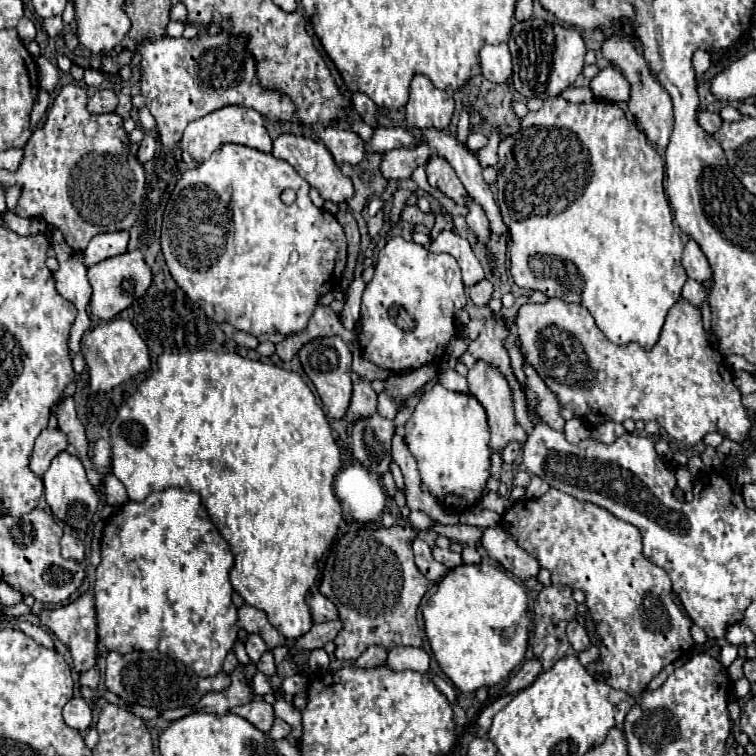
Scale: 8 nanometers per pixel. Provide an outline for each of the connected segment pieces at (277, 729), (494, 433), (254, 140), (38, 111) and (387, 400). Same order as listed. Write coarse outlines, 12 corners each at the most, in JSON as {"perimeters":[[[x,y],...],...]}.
{"perimeters":[[[273,721],[271,731],[267,733],[271,739],[283,739],[291,731],[291,727],[281,721]],[[475,361],[467,381],[483,405],[491,447],[527,439],[503,373]],[[239,105],[191,121],[179,145],[197,163],[225,143],[271,153],[265,117]],[[41,91],[35,101],[35,123],[49,107],[49,93]],[[379,393],[377,411],[395,419],[401,401],[389,393]]]}

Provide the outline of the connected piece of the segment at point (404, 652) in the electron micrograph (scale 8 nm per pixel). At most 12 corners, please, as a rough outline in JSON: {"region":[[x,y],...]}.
{"region":[[393,647],[387,665],[395,671],[429,671],[421,647]]}

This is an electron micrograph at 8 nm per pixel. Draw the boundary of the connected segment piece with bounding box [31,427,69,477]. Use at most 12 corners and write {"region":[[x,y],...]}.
{"region":[[45,429],[33,449],[31,471],[43,475],[69,447],[67,435]]}

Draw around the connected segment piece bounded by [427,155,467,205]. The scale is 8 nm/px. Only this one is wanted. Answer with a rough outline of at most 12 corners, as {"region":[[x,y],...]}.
{"region":[[445,159],[427,163],[431,187],[465,205],[467,191]]}

